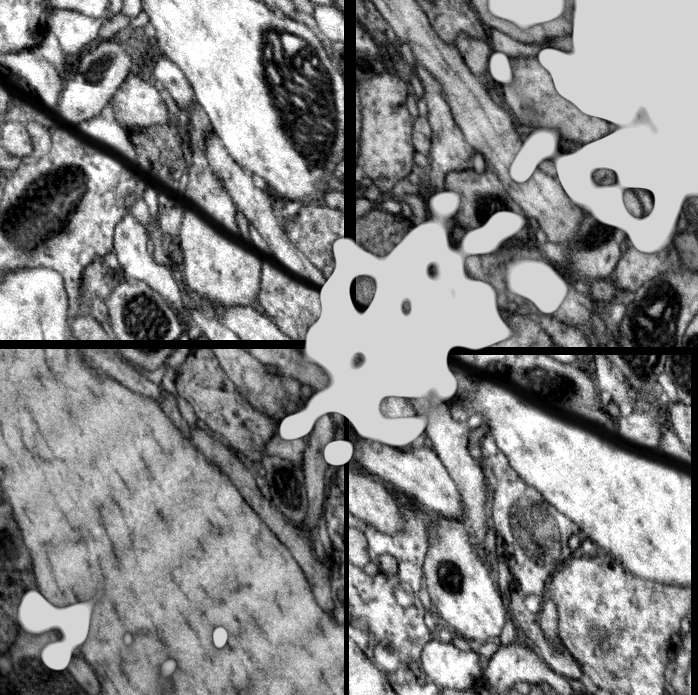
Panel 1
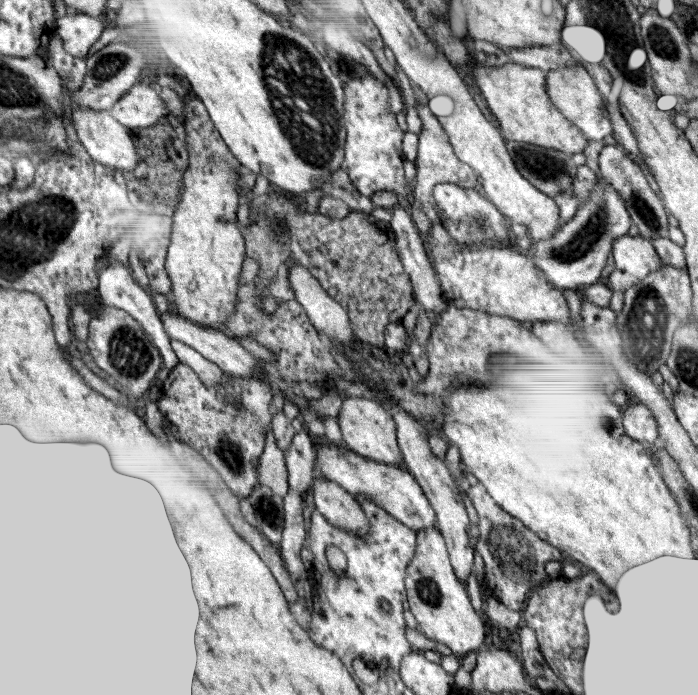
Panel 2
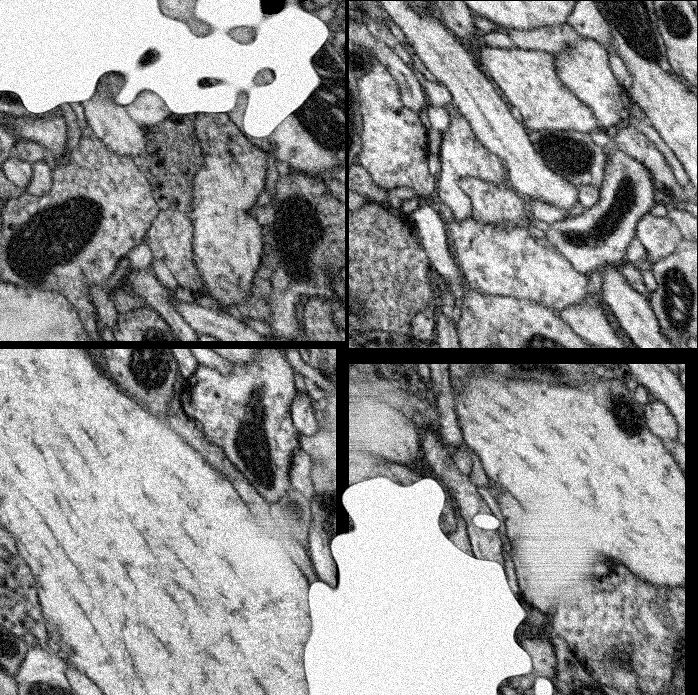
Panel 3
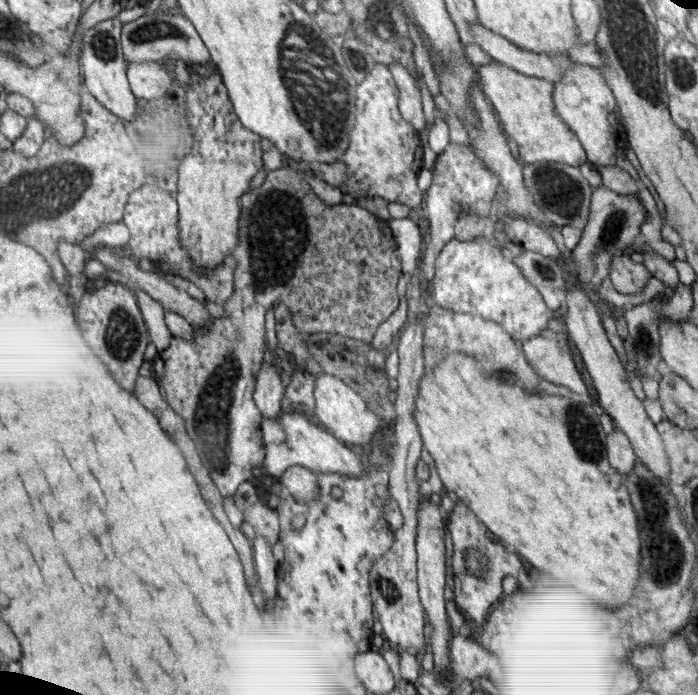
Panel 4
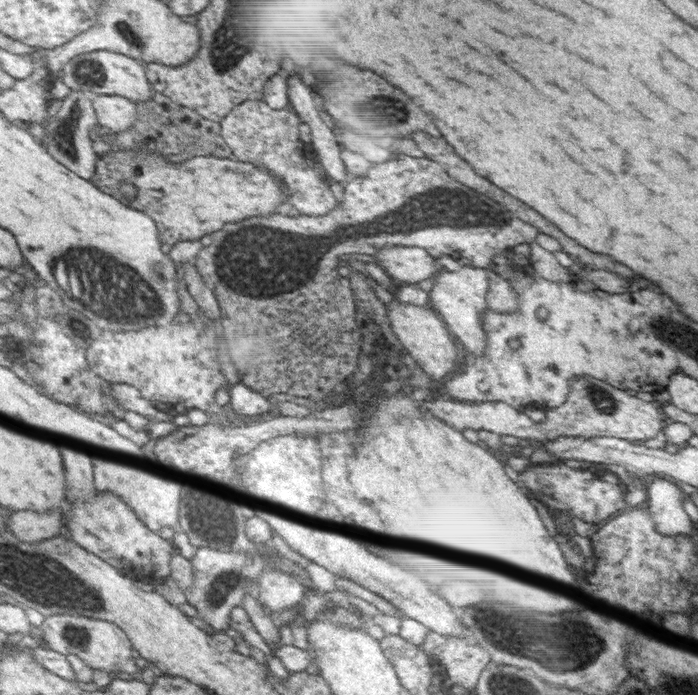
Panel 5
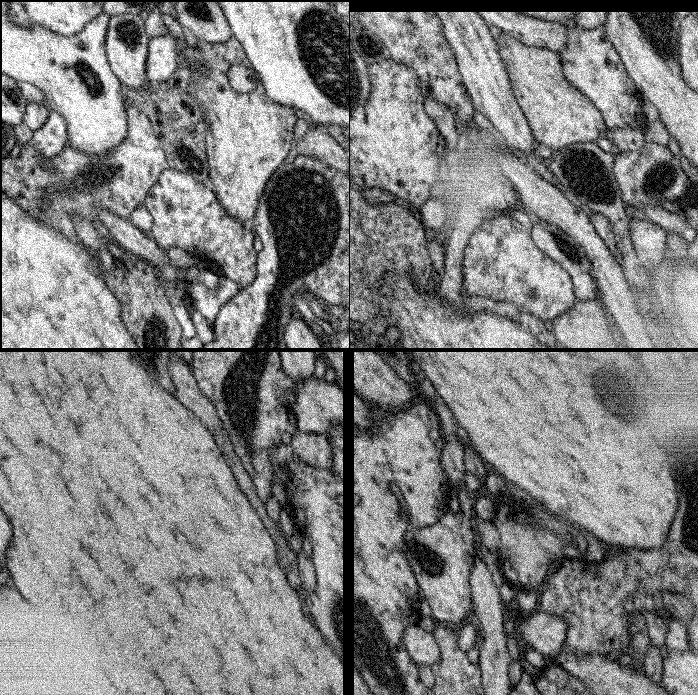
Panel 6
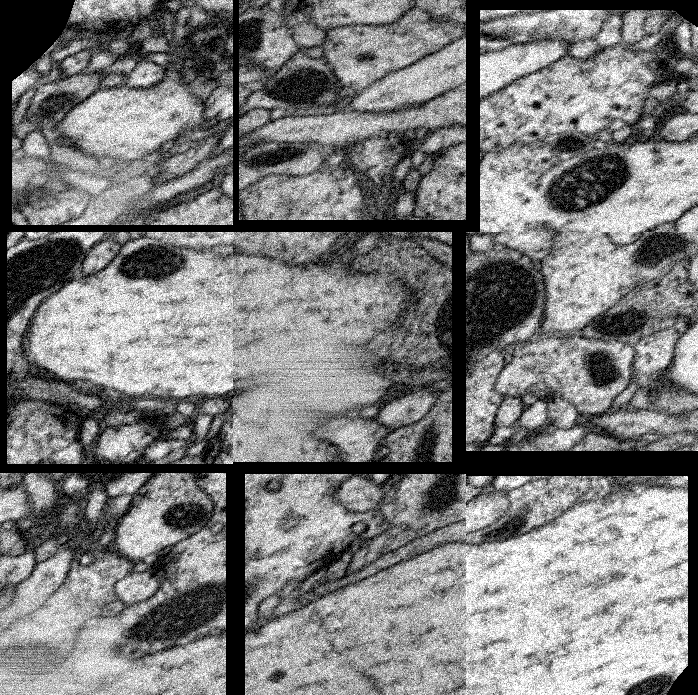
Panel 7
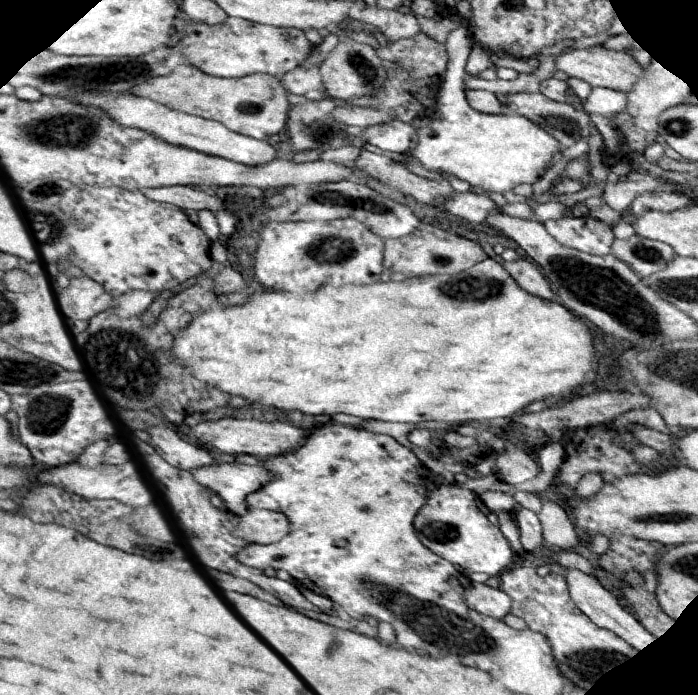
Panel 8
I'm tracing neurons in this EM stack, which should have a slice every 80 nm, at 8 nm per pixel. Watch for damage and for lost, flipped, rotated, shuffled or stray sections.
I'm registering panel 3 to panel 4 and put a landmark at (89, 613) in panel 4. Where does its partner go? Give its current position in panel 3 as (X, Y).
(156, 647)

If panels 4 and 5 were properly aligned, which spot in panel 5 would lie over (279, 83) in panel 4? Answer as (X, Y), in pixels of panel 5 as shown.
(112, 257)

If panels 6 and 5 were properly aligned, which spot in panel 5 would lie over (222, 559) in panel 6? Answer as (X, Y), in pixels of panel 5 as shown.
(605, 191)

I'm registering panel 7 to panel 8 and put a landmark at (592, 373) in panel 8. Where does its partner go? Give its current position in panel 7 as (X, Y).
(45, 355)

